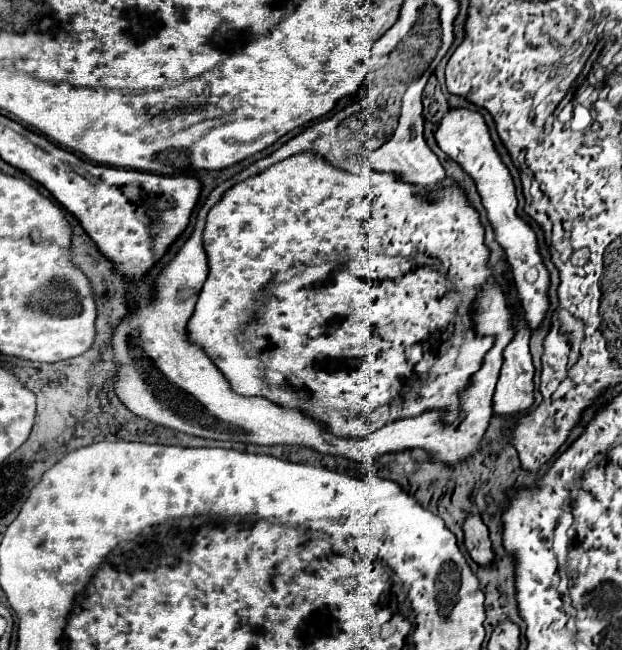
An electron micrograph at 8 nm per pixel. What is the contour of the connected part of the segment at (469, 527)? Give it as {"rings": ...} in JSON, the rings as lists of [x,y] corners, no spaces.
{"rings":[[[469,516],[467,522],[463,524],[465,530],[465,546],[469,556],[479,564],[479,566],[489,566],[495,560],[495,554],[491,550],[491,540],[489,540],[489,530],[481,522],[481,518]]]}

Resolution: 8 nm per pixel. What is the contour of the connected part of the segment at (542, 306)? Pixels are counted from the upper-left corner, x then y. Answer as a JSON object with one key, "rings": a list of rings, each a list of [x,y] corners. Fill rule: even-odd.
{"rings":[[[451,108],[441,118],[437,132],[435,132],[435,140],[437,140],[439,148],[449,158],[459,162],[461,168],[473,176],[477,190],[483,198],[483,206],[487,208],[489,220],[495,228],[497,242],[505,248],[507,260],[513,266],[513,280],[515,280],[515,288],[517,288],[517,298],[525,310],[525,320],[531,326],[531,330],[539,330],[541,322],[549,310],[549,304],[551,304],[549,294],[547,294],[549,284],[551,284],[551,276],[543,264],[543,256],[539,254],[535,230],[529,226],[527,220],[523,220],[517,214],[519,202],[517,202],[517,194],[515,194],[513,176],[511,176],[509,168],[503,164],[499,152],[495,150],[495,144],[491,140],[491,134],[489,134],[489,128],[487,128],[483,116],[475,110]]]}

